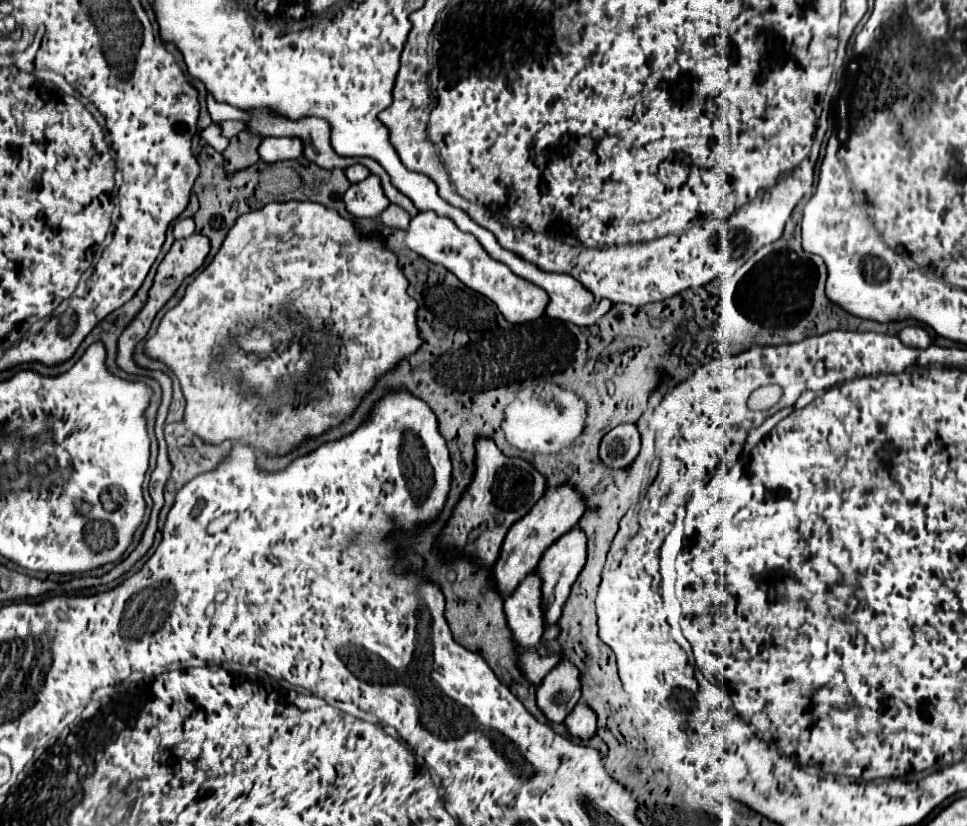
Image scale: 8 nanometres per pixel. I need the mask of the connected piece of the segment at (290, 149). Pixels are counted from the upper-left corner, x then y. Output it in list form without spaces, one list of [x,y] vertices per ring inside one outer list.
[[[266,137],[258,147],[260,159],[266,163],[282,159],[298,159],[302,155],[304,143],[298,137]]]

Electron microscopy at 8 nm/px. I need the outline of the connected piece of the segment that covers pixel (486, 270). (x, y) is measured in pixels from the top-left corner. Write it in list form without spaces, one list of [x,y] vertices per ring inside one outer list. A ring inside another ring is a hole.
[[[422,211],[416,217],[412,217],[410,227],[406,231],[406,245],[416,251],[418,255],[426,257],[430,263],[440,263],[448,271],[452,271],[468,289],[474,289],[494,301],[500,309],[500,313],[510,323],[528,323],[536,321],[544,315],[546,305],[550,303],[548,293],[530,281],[514,275],[504,263],[494,261],[482,245],[470,235],[460,231],[452,219],[440,217],[434,211]]]

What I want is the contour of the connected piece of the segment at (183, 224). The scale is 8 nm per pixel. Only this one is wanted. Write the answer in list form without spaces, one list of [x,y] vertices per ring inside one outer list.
[[[180,219],[174,225],[174,237],[176,239],[184,239],[190,237],[194,233],[194,219]]]

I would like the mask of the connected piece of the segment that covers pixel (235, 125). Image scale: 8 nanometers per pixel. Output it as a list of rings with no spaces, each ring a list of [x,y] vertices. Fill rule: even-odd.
[[[224,121],[224,123],[220,123],[220,127],[222,127],[222,135],[226,135],[230,139],[230,137],[238,135],[242,129],[246,129],[246,121]]]

